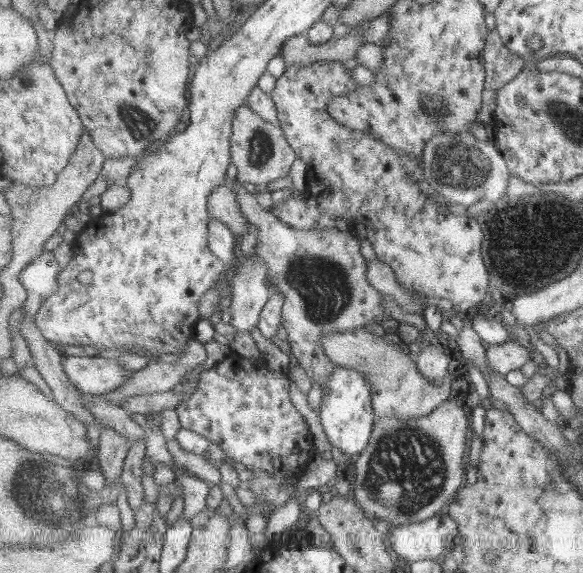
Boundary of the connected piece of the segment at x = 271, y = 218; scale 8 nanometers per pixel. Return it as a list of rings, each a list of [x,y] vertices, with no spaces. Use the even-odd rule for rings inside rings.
[[[225,175],[225,181],[225,187],[239,202],[239,212],[258,230],[254,252],[267,265],[267,282],[276,284],[285,296],[282,325],[288,334],[291,352],[310,380],[321,383],[323,394],[327,394],[338,365],[325,352],[321,339],[341,331],[368,328],[390,318],[381,306],[381,294],[368,278],[369,264],[361,254],[359,240],[337,230],[297,230],[271,210],[262,209],[256,201],[257,194],[247,193],[237,179],[230,180]]]

